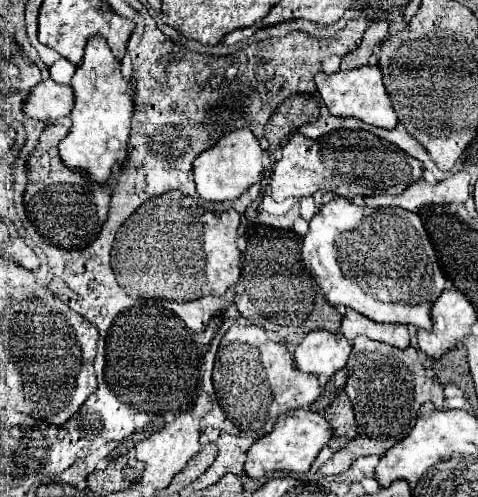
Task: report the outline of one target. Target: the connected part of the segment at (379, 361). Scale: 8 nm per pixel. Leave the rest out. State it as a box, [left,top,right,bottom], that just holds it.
[346,335,442,455]

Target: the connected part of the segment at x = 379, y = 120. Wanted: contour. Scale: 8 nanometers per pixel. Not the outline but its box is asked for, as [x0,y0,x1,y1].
[316,65,398,129]

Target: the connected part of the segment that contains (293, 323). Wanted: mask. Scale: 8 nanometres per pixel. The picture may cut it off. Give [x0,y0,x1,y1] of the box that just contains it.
[236,227,342,343]

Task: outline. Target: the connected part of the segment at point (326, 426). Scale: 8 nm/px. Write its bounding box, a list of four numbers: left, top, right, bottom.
[246,409,332,479]

